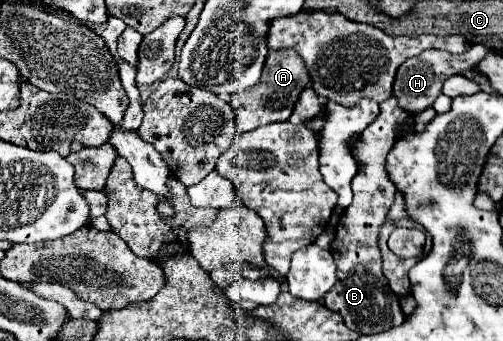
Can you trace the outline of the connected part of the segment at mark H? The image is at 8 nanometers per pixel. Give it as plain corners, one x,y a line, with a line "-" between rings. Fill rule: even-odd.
471,46
463,54
449,54
449,52
443,52
443,50
427,50
419,56
415,56
415,58
409,58
397,70
395,84
393,84
393,96
399,100
399,104
407,112
417,114
417,112
425,110
427,106
431,106
435,102
435,98
441,94
441,86
447,78
451,78
459,72
465,72
465,70
473,70
473,66
479,60
483,60
485,54
487,54
485,46

